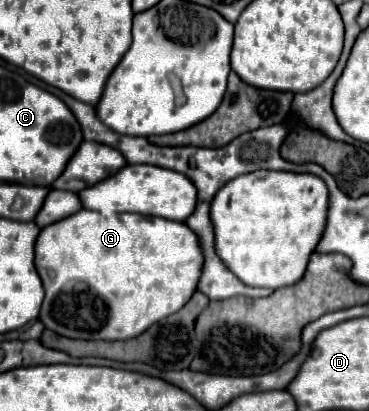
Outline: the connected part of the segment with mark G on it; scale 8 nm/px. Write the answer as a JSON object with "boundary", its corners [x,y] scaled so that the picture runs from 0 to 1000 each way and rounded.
{"boundary":[[[217,509],[211,518],[163,533],[130,552],[119,552],[98,582],[98,659],[119,689],[119,737],[108,752],[108,781],[119,786],[125,800],[136,805],[168,805],[163,815],[190,820],[190,825],[287,825],[287,830],[314,830],[314,825],[358,825],[379,810],[390,810],[407,791],[417,791],[423,781],[488,757],[499,747],[499,737],[509,732],[509,723],[520,723],[520,713],[531,708],[537,679],[542,679],[542,645],[547,645],[547,611],[542,611],[542,591],[537,577],[499,547],[499,543],[477,543],[477,538],[455,538],[455,533],[428,533],[428,528],[390,528],[379,518],[320,518],[320,513],[249,513],[249,509]]]}

